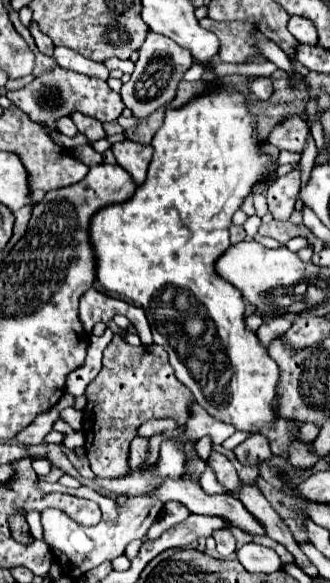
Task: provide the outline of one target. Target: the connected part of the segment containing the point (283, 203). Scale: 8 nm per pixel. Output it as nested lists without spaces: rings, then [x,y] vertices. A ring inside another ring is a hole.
[[[297,162],[287,176],[275,180],[267,188],[265,198],[269,204],[269,212],[273,214],[275,220],[287,220],[291,216],[299,188],[301,188],[301,170],[299,170],[299,162]]]

